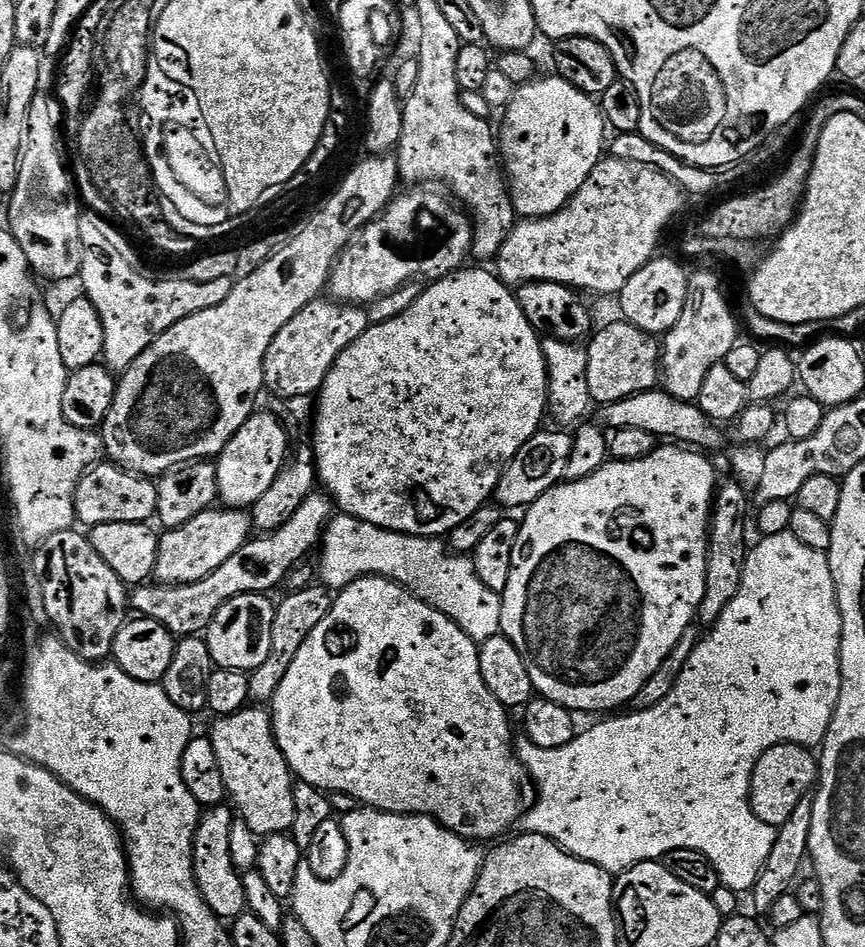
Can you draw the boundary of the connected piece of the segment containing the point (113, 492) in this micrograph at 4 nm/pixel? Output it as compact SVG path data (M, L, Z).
M111 462L95 464L78 482L76 518L85 529L106 526L106 522L147 524L158 510L158 484L155 479L128 472Z

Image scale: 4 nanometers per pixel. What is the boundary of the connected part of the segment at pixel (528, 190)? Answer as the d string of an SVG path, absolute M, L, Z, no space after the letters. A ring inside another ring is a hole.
M560 75L543 76L517 87L510 106L503 113L504 125L498 128L502 167L510 185L512 204L520 218L552 216L565 208L568 199L579 190L582 182L586 182L586 178L590 178L594 166L606 152L606 125L599 103Z

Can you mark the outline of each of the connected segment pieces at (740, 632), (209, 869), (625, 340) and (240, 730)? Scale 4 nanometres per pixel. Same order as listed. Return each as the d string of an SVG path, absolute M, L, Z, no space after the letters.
M791 530L782 534L765 536L751 545L746 566L742 574L742 586L738 586L738 594L734 594L734 602L726 606L716 624L711 625L712 632L701 639L700 645L690 654L682 674L678 674L678 682L674 682L674 690L658 702L650 710L625 711L623 714L612 714L601 724L593 726L589 732L581 731L566 746L558 746L558 750L542 750L542 746L534 746L527 738L515 741L516 755L524 765L530 780L536 783L536 805L525 811L522 816L523 831L533 832L553 840L559 848L565 848L569 854L579 860L590 862L609 874L629 872L636 864L645 864L648 860L663 861L671 852L680 852L685 848L688 852L697 852L712 863L714 871L720 875L719 883L737 894L751 893L756 886L758 874L762 874L762 866L766 866L766 858L774 850L777 829L759 820L752 809L752 775L754 774L762 754L770 750L770 746L779 744L802 744L805 746L823 745L830 722L834 718L834 710L840 697L840 637L842 622L840 607L836 601L836 583L828 565L828 557L818 550L810 550L810 546L802 546L798 538L794 538Z
M227 803L209 807L203 813L196 837L192 843L192 861L194 862L194 878L202 898L216 918L235 922L239 916L245 915L248 903L244 889L244 877L236 868L233 855L230 854L230 834L234 812Z
M627 322L597 327L586 344L588 366L586 382L590 382L590 394L597 405L613 404L634 394L651 392L662 380L662 344L653 333L638 330L638 326Z
M245 706L241 712L219 717L210 732L214 754L217 755L218 767L221 770L222 782L225 783L227 799L238 816L245 820L255 836L279 836L291 833L295 820L295 790L292 769L278 746L276 736L272 733L272 714L264 706Z

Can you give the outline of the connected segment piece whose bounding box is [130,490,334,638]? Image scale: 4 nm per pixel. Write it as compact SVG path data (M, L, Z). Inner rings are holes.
M315 490L305 498L284 526L249 539L242 550L238 550L238 554L233 554L231 558L226 558L226 562L222 562L222 566L218 566L214 574L206 574L206 578L189 584L145 582L133 587L130 592L131 611L137 617L166 626L166 630L170 630L177 638L207 633L214 614L218 614L218 610L222 610L222 606L226 606L230 598L255 592L268 594L271 593L271 588L283 585L292 569L303 561L300 559L311 548L313 551L320 542L333 515L331 496L323 490Z

